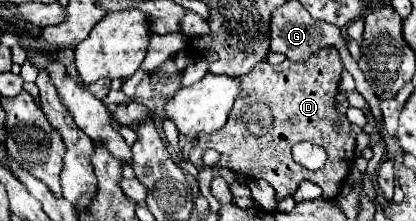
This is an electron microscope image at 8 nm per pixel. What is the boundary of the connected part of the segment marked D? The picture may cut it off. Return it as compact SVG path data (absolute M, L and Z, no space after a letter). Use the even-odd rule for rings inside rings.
M321 49L303 63L283 61L281 67L261 63L253 73L247 73L239 79L241 85L241 101L257 101L257 105L269 107L273 117L273 125L269 125L269 133L265 137L253 137L253 133L245 133L245 127L237 127L237 121L229 117L225 127L207 137L199 135L197 145L189 151L189 161L197 167L197 171L205 169L203 153L207 149L219 151L219 161L215 167L225 167L233 173L241 173L247 179L265 179L275 189L275 199L281 201L293 195L301 181L311 181L323 189L323 199L333 201L339 195L341 185L349 177L356 152L356 134L351 131L351 123L343 113L335 109L335 95L339 93L339 75L343 71L337 49ZM339 121L339 133L333 125ZM299 141L311 141L321 145L327 151L327 165L319 171L309 171L303 165L295 163L291 157L291 147Z

